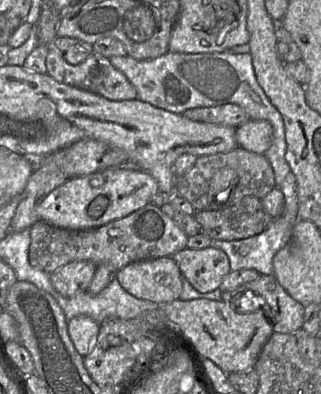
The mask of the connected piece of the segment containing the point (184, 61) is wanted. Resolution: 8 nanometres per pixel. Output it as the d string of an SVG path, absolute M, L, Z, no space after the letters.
M227 50L188 54L168 51L150 60L137 60L129 55L114 56L109 60L135 87L136 99L155 107L182 114L192 108L236 104L248 113L250 119L268 121L273 128L273 140L263 155L273 168L276 186L279 187L291 172L285 160L286 141L283 118L257 82L250 52L236 54Z

